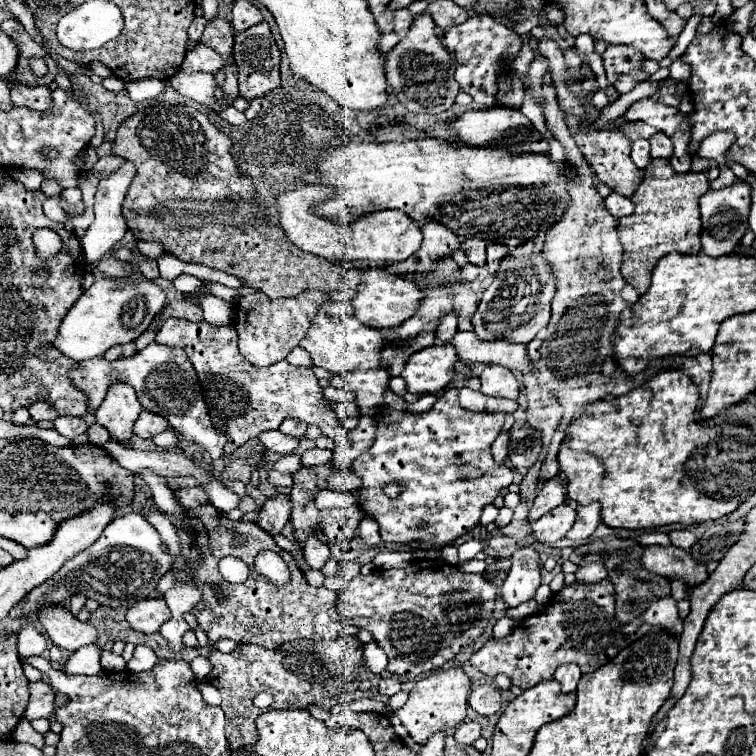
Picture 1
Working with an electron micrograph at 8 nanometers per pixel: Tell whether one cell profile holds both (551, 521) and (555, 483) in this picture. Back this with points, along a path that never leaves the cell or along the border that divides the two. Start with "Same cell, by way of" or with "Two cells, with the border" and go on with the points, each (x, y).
Two cells, with the border (531, 523), (534, 523), (536, 520), (539, 520), (546, 512), (551, 512), (554, 508), (559, 507), (560, 504), (563, 504), (565, 502)

